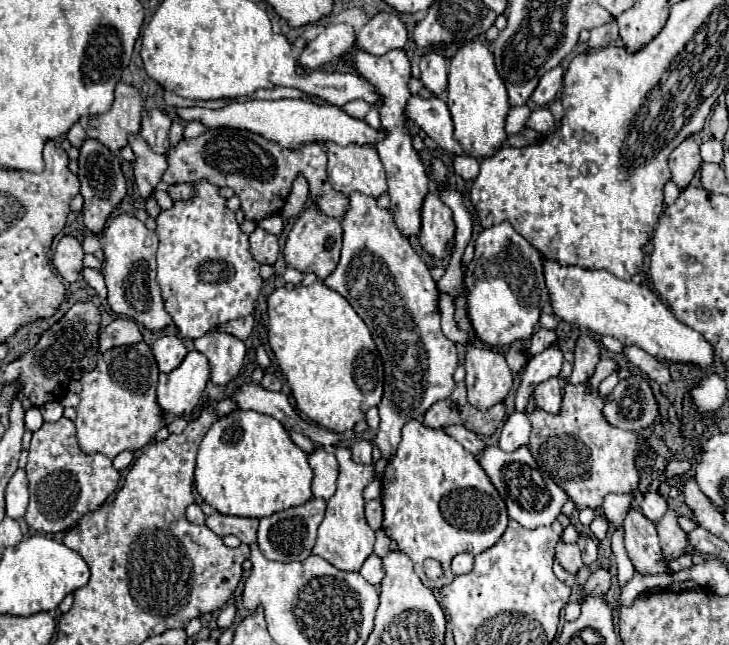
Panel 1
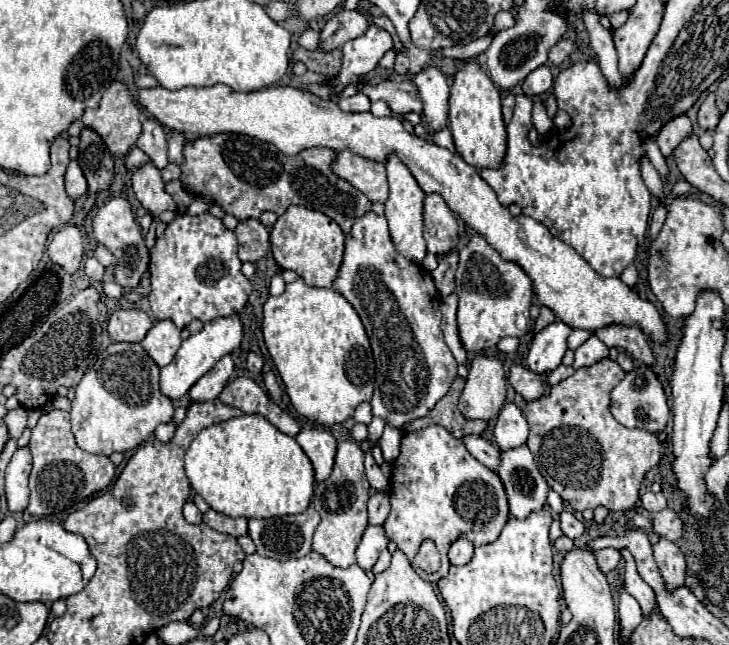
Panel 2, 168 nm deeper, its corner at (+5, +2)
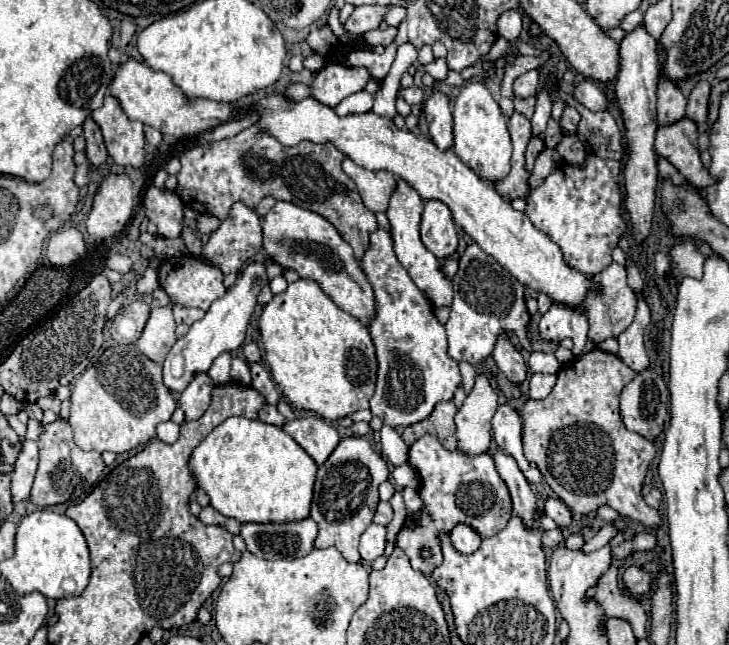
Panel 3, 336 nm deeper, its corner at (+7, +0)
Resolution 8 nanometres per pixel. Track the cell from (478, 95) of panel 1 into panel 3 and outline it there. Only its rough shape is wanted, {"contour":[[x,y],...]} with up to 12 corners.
{"contour":[[482,82],[454,102],[456,156],[484,180],[510,172],[506,118]]}

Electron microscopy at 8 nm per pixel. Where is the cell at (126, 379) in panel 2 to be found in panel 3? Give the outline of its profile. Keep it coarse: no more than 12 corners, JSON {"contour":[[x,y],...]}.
{"contour":[[116,344],[74,380],[82,450],[134,450],[176,410],[162,368]]}

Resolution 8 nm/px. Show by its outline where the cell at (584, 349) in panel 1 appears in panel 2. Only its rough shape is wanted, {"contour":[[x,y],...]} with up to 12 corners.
{"contour":[[556,368],[548,374],[546,384],[556,386],[574,374],[574,368]]}

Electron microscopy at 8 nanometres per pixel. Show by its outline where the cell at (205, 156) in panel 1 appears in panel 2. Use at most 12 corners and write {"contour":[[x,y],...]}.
{"contour":[[216,134],[184,144],[180,180],[238,220],[290,204],[350,234],[372,202],[330,148],[286,156]]}

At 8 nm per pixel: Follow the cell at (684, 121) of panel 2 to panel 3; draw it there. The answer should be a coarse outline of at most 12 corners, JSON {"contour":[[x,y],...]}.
{"contour":[[658,80],[658,126],[686,116],[686,98],[678,86]]}

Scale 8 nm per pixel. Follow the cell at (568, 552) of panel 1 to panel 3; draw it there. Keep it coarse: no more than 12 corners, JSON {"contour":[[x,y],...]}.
{"contour":[[548,530],[542,536],[542,544],[548,550],[562,546],[562,532]]}

